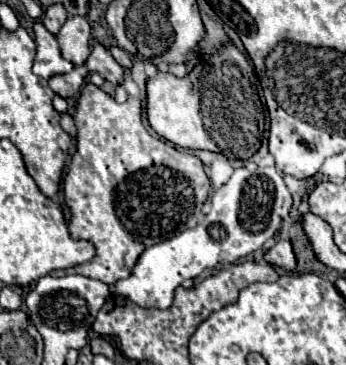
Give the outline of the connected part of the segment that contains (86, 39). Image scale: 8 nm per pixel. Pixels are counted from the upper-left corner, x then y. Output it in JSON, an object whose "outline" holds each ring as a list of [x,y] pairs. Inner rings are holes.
{"outline":[[[70,17],[56,35],[62,57],[74,65],[82,65],[90,55],[92,29],[84,17]]]}

